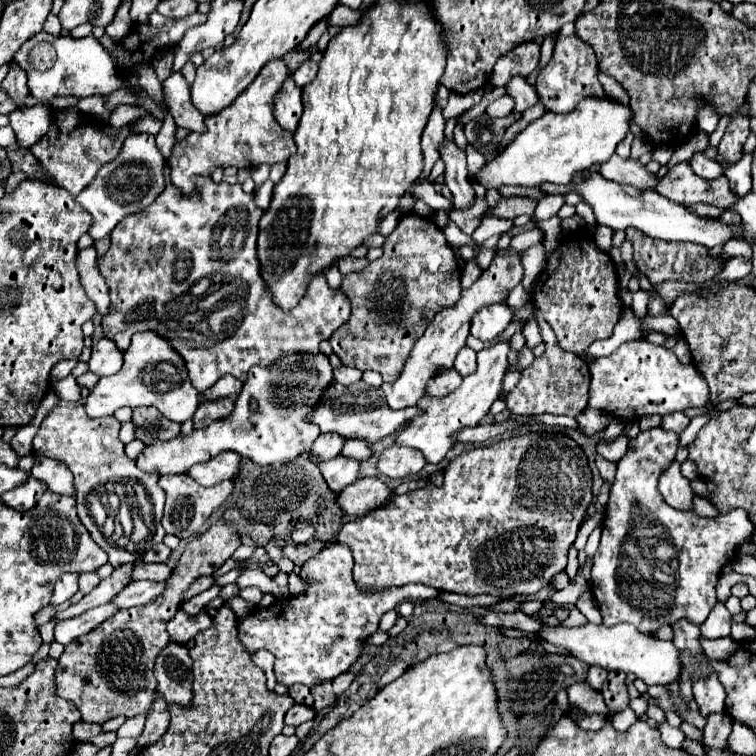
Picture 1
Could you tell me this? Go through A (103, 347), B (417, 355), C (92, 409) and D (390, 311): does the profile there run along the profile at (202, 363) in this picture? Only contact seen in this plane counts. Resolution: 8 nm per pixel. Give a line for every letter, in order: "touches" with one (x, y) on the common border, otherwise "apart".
A: touches (114, 343)
B: apart
C: touches (173, 350)
D: touches (350, 311)

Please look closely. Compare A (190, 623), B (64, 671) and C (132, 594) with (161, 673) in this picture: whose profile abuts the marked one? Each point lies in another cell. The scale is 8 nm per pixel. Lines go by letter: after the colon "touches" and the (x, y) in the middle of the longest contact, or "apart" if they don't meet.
A: touches (177, 642)
B: touches (153, 667)
C: apart

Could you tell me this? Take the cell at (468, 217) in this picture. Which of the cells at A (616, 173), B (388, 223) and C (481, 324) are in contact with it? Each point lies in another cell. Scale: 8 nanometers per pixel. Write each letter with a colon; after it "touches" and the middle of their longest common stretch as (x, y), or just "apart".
A: apart
B: apart
C: apart

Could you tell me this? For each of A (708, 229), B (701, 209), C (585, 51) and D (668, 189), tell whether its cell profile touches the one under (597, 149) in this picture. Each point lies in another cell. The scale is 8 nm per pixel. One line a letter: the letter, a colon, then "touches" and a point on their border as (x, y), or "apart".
A: touches (574, 174)
B: apart
C: touches (576, 104)
D: apart

